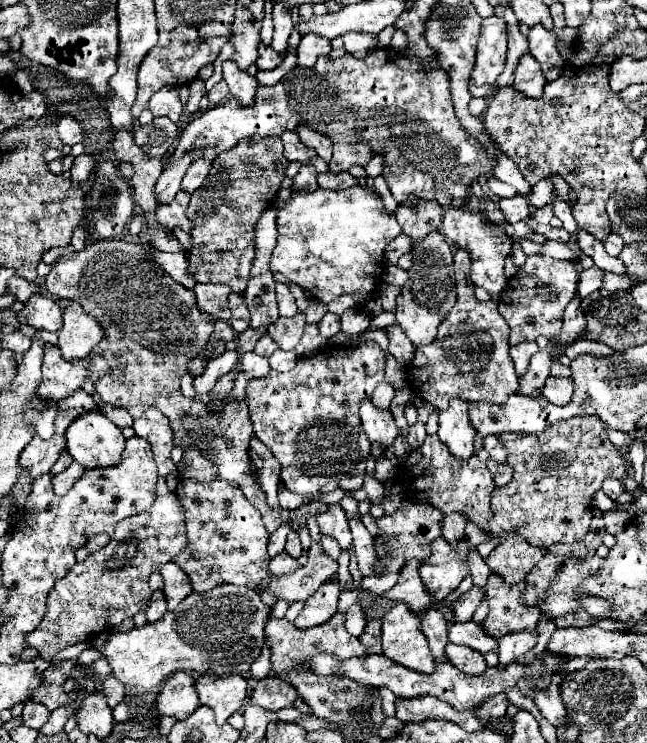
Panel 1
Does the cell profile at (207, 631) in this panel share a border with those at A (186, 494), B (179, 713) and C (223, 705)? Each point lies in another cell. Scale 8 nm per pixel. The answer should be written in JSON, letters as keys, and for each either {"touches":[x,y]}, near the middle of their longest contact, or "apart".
{"A":{"touches":[224,583]},"B":{"touches":[173,674]},"C":{"touches":[224,675]}}

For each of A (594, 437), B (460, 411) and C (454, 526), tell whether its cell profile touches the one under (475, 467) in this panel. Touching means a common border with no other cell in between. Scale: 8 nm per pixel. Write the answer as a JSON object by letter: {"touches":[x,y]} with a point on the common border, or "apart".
{"A":{"touches":[489,509]},"B":{"touches":[448,449]},"C":{"touches":[459,512]}}

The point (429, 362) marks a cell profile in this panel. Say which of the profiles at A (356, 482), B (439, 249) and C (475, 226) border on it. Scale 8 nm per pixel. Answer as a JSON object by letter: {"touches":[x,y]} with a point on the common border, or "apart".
{"A":"apart","B":{"touches":[452,307]},"C":{"touches":[469,264]}}

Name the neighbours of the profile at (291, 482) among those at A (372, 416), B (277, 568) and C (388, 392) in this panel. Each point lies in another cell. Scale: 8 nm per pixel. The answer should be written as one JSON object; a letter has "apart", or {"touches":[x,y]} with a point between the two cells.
{"A":{"touches":[361,422]},"B":"apart","C":{"touches":[375,388]}}

